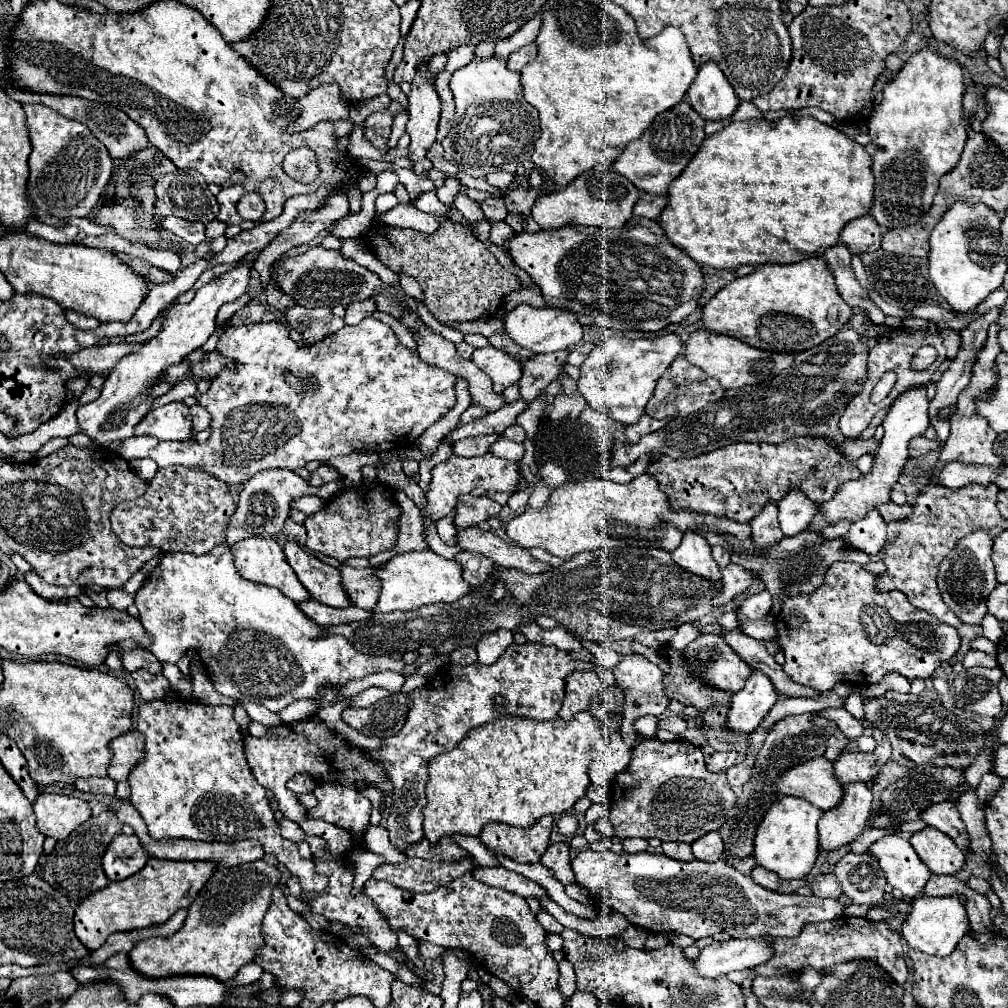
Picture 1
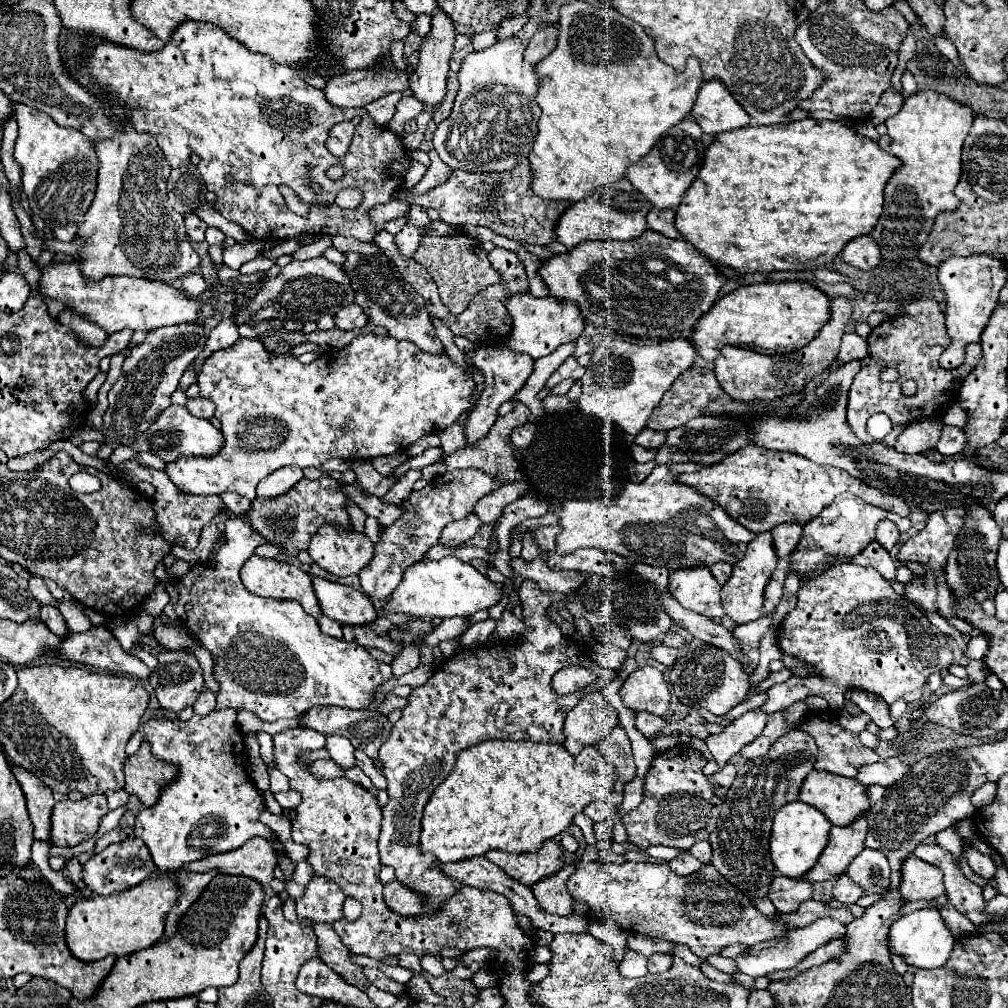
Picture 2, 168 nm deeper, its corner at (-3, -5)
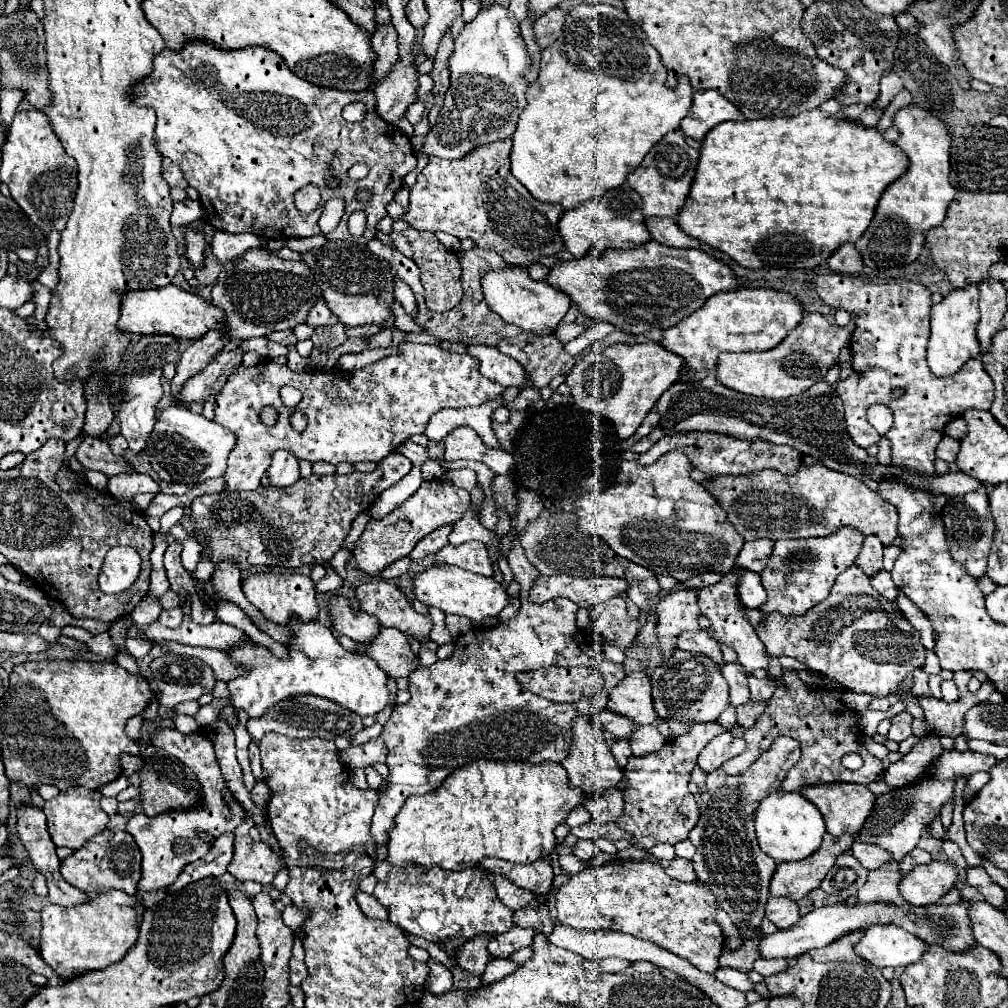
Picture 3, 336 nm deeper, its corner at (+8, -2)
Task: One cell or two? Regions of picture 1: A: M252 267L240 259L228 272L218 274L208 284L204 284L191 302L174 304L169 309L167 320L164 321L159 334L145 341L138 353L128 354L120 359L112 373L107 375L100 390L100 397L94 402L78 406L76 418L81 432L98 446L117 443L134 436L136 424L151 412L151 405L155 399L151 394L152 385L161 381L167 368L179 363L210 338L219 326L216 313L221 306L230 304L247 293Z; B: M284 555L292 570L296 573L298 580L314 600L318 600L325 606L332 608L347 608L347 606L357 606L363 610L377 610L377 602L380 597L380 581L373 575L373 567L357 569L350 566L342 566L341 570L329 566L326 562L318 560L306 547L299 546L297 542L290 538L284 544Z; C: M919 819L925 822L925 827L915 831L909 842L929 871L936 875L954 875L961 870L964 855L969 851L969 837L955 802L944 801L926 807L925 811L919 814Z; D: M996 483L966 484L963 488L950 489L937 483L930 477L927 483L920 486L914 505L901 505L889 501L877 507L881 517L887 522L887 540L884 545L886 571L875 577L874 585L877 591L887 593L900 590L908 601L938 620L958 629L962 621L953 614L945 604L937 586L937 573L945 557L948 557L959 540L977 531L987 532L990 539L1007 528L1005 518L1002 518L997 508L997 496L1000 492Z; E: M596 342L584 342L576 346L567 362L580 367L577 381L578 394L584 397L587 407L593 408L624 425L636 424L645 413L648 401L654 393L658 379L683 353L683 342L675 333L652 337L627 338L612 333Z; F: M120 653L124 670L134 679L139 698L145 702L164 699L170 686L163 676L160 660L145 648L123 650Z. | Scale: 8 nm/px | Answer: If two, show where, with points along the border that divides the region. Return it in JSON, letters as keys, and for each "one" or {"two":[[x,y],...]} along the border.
{"A":"one","B":{"two":[[340,570],[340,582],[351,604]]},"C":{"two":[[925,825],[929,824],[943,831],[965,852]]},"D":{"two":[[913,505],[912,511],[908,515],[899,519],[892,519],[887,523]]},"E":{"two":[[596,342],[589,354],[579,366]]},"F":{"two":[[130,673],[136,669],[143,668],[152,673],[162,674]]}}

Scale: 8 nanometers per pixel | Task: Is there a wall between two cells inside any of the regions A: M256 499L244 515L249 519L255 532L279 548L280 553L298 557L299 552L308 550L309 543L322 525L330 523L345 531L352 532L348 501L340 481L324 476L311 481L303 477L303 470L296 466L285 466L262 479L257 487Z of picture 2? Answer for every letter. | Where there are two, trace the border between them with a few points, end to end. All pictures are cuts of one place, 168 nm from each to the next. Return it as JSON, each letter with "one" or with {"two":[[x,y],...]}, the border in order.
{"A":{"two":[[304,478],[301,478],[279,496],[269,499],[260,495],[257,496]]}}

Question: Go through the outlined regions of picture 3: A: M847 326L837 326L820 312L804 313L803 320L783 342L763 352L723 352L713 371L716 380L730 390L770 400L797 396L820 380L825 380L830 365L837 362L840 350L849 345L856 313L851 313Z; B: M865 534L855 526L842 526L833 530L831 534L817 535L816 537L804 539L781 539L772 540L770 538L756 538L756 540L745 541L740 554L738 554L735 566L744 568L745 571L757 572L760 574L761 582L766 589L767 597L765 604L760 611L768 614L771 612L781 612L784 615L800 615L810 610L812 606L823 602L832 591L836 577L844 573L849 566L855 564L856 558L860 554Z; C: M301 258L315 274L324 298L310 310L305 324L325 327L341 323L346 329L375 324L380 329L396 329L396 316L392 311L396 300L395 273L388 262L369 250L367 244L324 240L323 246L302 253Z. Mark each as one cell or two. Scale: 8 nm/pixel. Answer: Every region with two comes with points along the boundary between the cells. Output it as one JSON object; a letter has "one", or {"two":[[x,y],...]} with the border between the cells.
{"A":"one","B":{"two":[[775,541],[767,557],[766,565],[760,574]]},"C":{"two":[[325,300],[329,309],[340,322]]}}

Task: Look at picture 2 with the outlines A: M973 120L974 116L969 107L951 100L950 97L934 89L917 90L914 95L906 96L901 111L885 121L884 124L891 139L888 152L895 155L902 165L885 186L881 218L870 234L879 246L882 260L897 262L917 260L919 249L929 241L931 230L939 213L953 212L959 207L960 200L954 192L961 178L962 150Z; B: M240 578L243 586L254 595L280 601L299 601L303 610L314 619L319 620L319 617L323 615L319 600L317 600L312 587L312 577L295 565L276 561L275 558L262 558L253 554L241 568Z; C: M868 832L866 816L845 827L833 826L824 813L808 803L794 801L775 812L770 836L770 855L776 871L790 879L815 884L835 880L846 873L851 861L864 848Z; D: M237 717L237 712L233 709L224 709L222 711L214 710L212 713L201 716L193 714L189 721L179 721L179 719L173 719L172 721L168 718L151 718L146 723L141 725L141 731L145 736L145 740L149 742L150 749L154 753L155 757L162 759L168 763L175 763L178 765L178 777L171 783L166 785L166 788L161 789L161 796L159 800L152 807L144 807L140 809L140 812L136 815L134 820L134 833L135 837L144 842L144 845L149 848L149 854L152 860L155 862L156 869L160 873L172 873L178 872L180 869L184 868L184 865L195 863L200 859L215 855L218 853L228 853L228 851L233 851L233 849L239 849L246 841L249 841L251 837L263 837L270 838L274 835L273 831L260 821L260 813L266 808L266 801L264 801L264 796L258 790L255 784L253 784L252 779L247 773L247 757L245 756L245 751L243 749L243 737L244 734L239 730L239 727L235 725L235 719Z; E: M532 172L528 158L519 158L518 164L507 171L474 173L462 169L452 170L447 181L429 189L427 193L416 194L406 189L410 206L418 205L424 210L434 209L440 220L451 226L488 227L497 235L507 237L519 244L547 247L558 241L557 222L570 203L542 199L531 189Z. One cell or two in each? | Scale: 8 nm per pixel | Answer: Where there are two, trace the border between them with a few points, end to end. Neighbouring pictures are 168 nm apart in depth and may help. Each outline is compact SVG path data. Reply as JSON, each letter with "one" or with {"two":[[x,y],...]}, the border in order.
{"A":"one","B":"one","C":{"two":[[834,826],[828,833],[827,842],[823,850],[802,879]]},"D":"one","E":"one"}

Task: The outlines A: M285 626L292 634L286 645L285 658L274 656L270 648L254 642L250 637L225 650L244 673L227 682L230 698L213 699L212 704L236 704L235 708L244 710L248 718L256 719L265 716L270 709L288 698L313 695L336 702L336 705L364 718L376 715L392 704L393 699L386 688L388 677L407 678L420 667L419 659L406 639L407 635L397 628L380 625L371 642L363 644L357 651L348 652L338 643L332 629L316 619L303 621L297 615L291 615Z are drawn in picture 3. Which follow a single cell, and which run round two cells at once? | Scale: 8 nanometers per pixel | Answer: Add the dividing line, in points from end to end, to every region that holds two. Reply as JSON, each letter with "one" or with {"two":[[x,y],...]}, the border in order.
{"A":{"two":[[361,648],[375,662],[387,677]]}}

